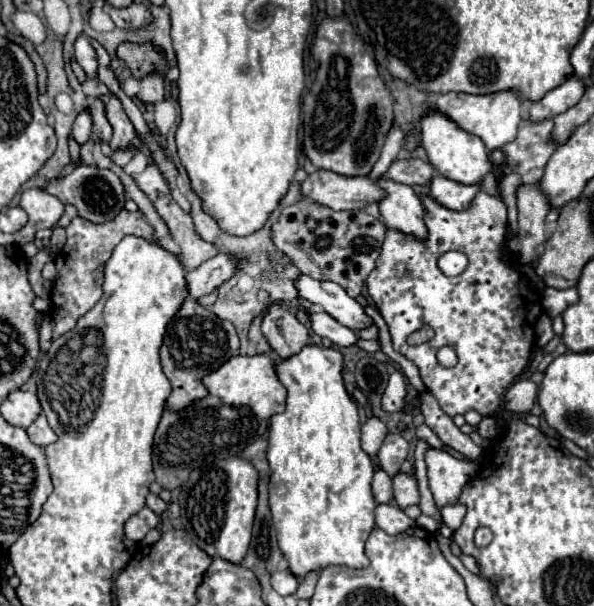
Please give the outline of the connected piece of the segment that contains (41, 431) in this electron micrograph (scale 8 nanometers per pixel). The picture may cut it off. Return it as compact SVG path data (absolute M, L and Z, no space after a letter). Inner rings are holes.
M39 415L39 419L27 429L27 433L29 433L29 439L39 447L47 447L47 445L55 443L55 439L57 439L57 435L51 431L45 415Z

